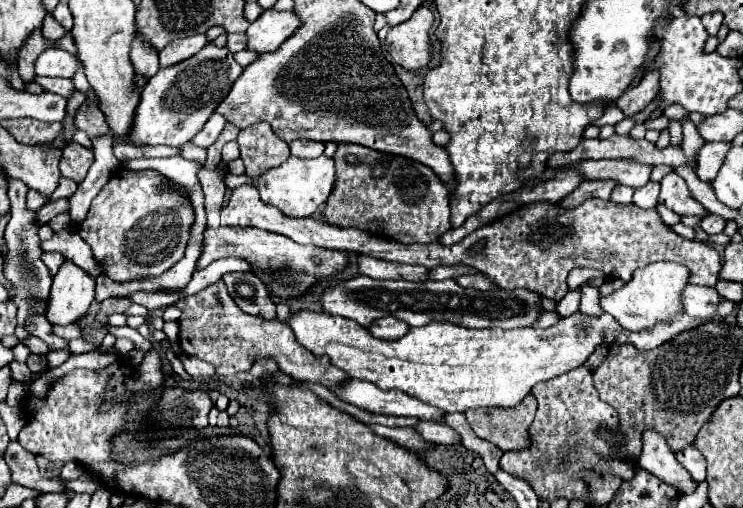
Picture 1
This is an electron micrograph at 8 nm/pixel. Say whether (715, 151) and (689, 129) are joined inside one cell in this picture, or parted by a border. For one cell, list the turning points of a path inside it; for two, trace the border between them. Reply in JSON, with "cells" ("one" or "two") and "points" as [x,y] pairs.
{"cells":"two","points":[[694,167],[697,164],[698,152],[706,143]]}

